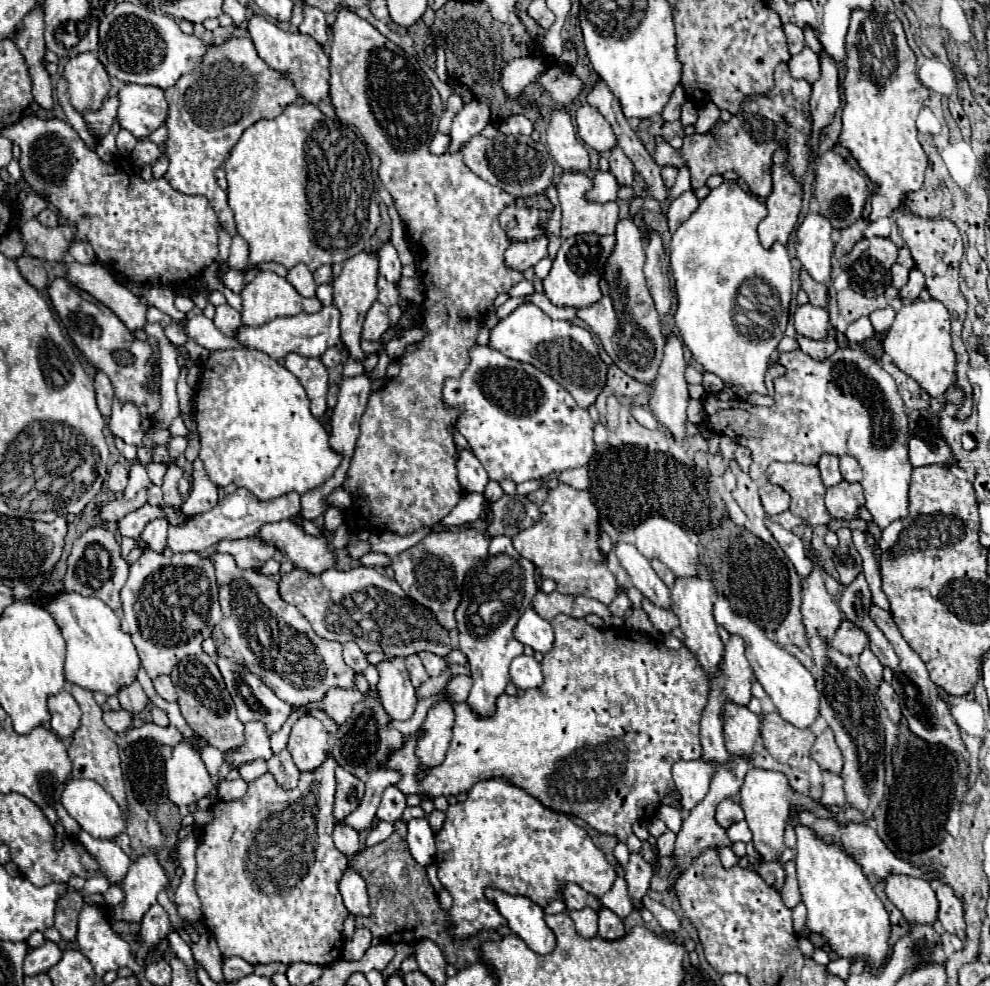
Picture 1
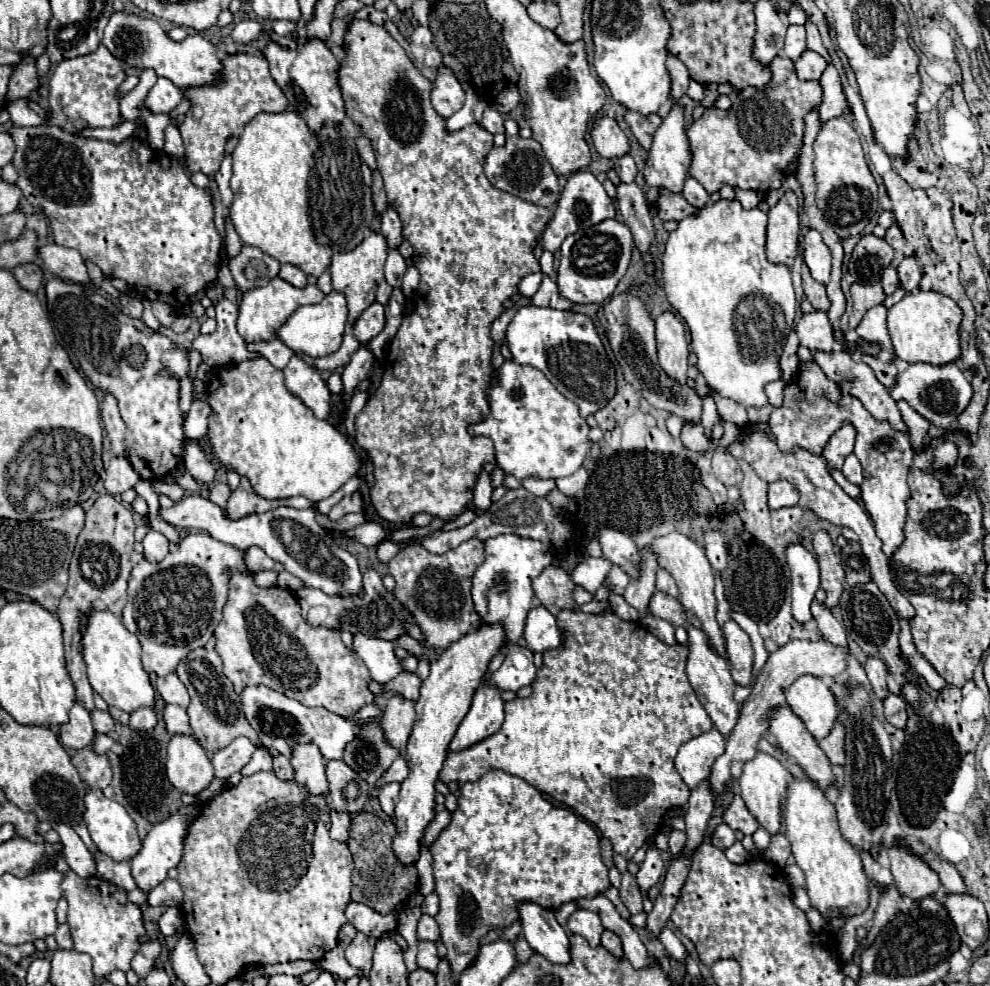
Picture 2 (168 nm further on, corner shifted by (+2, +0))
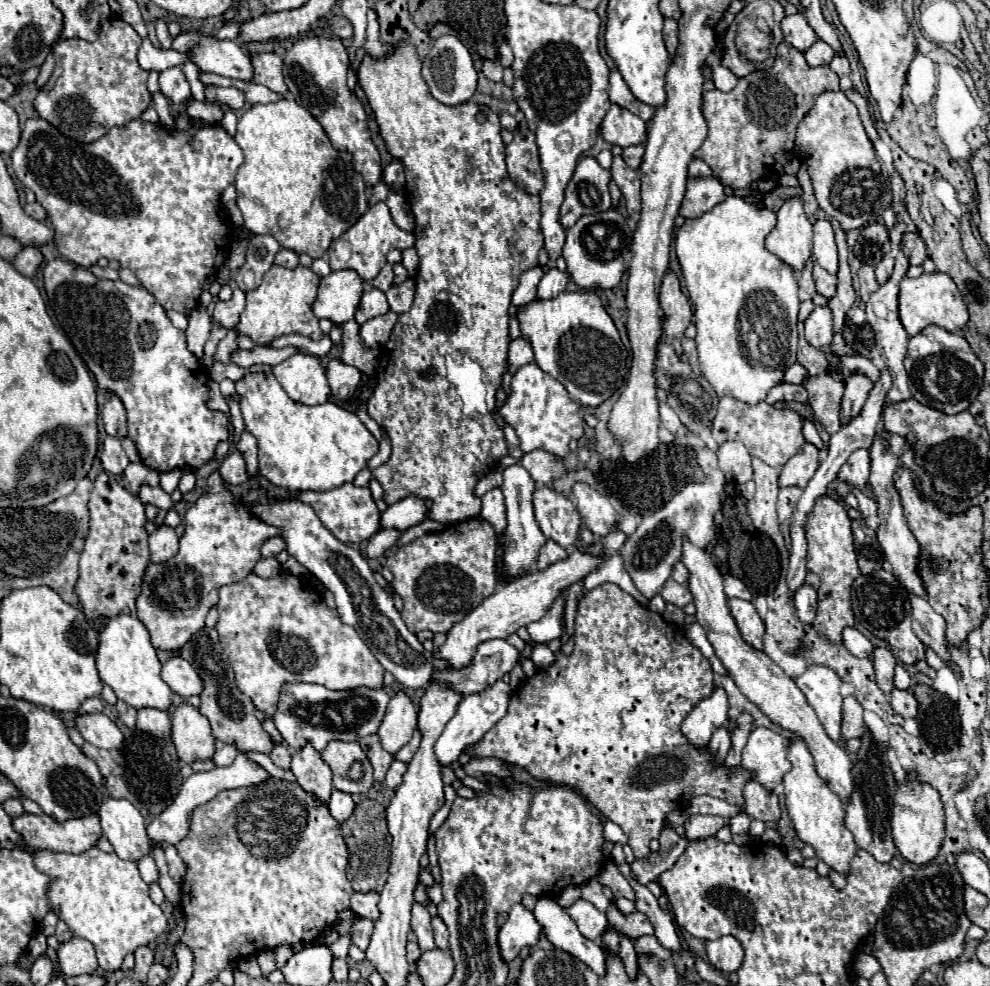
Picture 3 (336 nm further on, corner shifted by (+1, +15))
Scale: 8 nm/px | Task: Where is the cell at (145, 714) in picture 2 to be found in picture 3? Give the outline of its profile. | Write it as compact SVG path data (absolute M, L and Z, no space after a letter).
M138 709L138 723L136 729L150 733L158 739L170 737L170 717L168 713L160 713L158 709Z

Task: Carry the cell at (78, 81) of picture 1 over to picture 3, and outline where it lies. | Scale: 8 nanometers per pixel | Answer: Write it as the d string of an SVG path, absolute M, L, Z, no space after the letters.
M122 17L108 19L94 43L60 39L54 47L54 73L34 99L38 115L64 137L80 143L92 143L112 127L124 127L132 119L140 119L152 103L146 87L148 71L144 71L136 59L140 45L140 35Z

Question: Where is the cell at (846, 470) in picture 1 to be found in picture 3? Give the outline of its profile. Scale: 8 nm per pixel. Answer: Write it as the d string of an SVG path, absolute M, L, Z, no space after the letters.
M858 449L848 457L848 461L838 471L838 479L844 483L850 483L854 487L864 487L868 483L870 475L870 451Z

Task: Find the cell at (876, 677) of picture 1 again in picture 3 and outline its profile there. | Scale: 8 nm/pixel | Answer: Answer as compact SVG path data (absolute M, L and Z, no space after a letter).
M876 649L874 651L874 669L876 669L876 683L880 685L880 689L890 695L894 689L894 667L896 667L896 659L892 655L890 649Z

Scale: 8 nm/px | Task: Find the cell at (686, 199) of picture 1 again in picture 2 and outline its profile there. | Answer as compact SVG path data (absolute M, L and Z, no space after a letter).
M687 178L685 180L685 186L683 186L683 192L681 194L695 208L701 208L703 204L709 202L709 194L705 192L705 188L695 178Z

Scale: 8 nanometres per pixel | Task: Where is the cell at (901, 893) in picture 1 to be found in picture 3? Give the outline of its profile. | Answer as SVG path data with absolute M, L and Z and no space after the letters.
M914 771L908 773L906 781L902 785L896 785L894 793L894 807L892 807L892 837L896 841L898 851L904 855L906 861L924 865L932 861L946 837L946 815L944 815L944 805L940 799L940 793L928 785L920 783L918 775Z

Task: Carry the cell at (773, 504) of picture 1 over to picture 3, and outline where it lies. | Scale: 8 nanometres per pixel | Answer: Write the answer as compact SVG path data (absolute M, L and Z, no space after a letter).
M804 443L802 449L784 465L782 473L780 473L780 487L804 487L812 475L816 473L818 465L820 465L820 449L814 447L812 443Z

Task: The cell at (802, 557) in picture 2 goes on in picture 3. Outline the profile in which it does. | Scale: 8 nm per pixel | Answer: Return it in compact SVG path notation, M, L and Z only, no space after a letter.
M802 585L796 591L794 605L796 605L796 615L800 617L800 621L804 625L812 625L816 617L816 591L808 585Z

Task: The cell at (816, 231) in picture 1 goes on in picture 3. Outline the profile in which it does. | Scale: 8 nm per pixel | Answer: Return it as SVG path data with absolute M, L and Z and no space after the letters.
M826 219L814 223L814 261L828 273L838 273L838 249L834 241L834 229Z

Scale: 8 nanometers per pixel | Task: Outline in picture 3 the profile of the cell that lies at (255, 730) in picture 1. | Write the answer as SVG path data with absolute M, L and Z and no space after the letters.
M216 741L216 753L214 753L212 761L214 761L216 767L228 767L228 765L232 765L236 753L238 753L238 749L236 749L234 745L228 745L228 743L222 743L222 741Z

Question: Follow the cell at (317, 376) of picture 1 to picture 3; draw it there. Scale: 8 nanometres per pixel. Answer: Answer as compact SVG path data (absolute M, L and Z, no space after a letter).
M296 353L272 368L255 364L244 369L252 369L252 371L246 371L244 376L251 372L272 371L272 375L284 387L284 391L302 405L320 405L330 395L326 373L320 361L308 353Z

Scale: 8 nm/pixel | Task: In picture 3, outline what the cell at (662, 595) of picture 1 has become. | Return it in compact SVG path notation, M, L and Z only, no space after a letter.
M576 483L572 493L576 495L576 509L584 525L596 535L604 537L612 531L612 525L620 519L616 509L610 505L604 493L598 493L586 483Z

